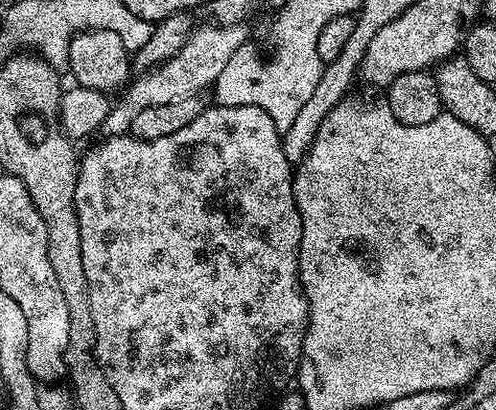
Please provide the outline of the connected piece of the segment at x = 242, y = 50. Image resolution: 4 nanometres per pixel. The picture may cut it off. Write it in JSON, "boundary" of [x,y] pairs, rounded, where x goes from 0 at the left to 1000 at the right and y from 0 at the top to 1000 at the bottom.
{"boundary":[[[500,102],[474,122],[433,195],[431,246],[446,259],[522,261],[550,293],[556,317],[573,327],[627,239],[651,161],[575,161],[579,146],[560,146],[552,134],[534,146],[510,107]]]}

